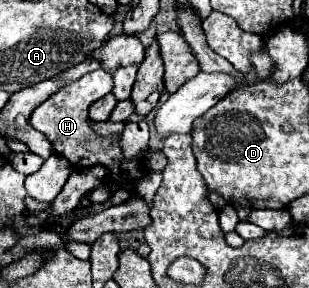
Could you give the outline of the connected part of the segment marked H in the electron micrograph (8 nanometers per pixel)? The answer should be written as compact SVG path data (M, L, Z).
M92 71L92 73L86 73L84 77L80 77L78 81L58 89L52 97L48 97L48 101L44 101L42 105L38 105L34 111L32 111L32 117L30 117L30 123L34 129L42 131L54 151L58 155L62 155L64 159L68 159L72 165L80 165L80 167L92 167L92 165L104 165L110 169L110 177L108 181L112 183L126 183L126 181L134 181L134 179L140 179L142 173L144 173L144 159L132 159L130 163L124 161L122 157L122 151L120 151L120 145L118 145L118 139L120 137L100 137L96 135L90 127L88 127L88 105L104 95L108 95L112 91L112 73L108 71Z

